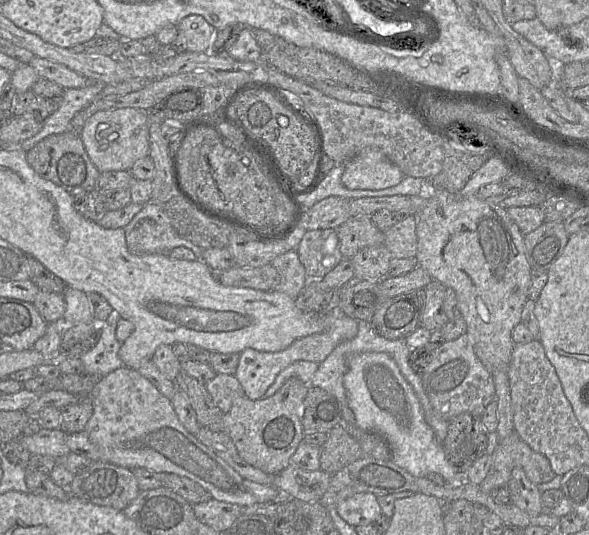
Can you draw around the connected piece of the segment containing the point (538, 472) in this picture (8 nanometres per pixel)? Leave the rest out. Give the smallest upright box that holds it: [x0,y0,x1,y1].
[479,432,555,493]

